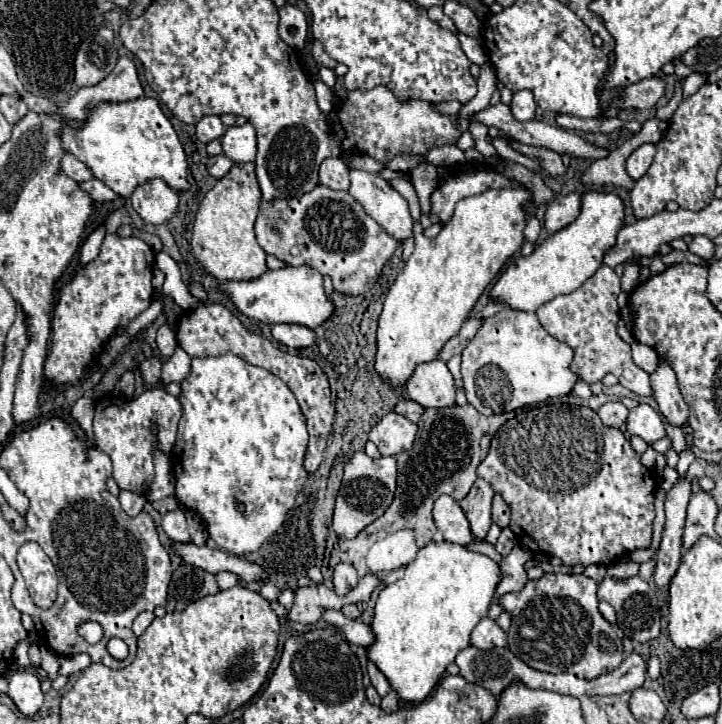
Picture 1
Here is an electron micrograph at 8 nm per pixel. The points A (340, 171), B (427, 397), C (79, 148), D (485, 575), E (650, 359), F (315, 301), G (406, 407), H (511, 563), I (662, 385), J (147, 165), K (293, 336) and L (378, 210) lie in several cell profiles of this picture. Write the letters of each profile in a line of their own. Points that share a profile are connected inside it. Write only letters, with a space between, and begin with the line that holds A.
A
B
C J
D
E
F
G
H
I
K
L

